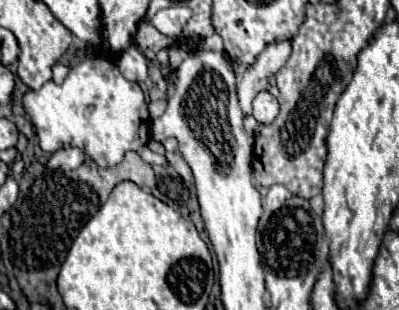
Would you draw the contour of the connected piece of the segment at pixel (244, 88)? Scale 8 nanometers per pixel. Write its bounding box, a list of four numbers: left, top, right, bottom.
[238,41,290,117]

